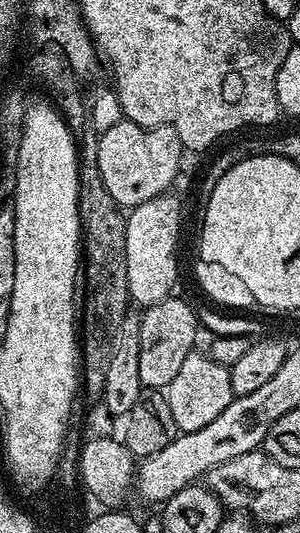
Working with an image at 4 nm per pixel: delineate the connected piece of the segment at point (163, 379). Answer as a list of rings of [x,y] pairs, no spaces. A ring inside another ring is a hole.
[[[168,296],[162,298],[157,304],[146,307],[139,318],[139,331],[141,332],[141,384],[148,390],[163,390],[177,376],[177,371],[185,360],[196,349],[195,337],[201,333],[201,325],[196,307],[191,307],[183,298]]]

